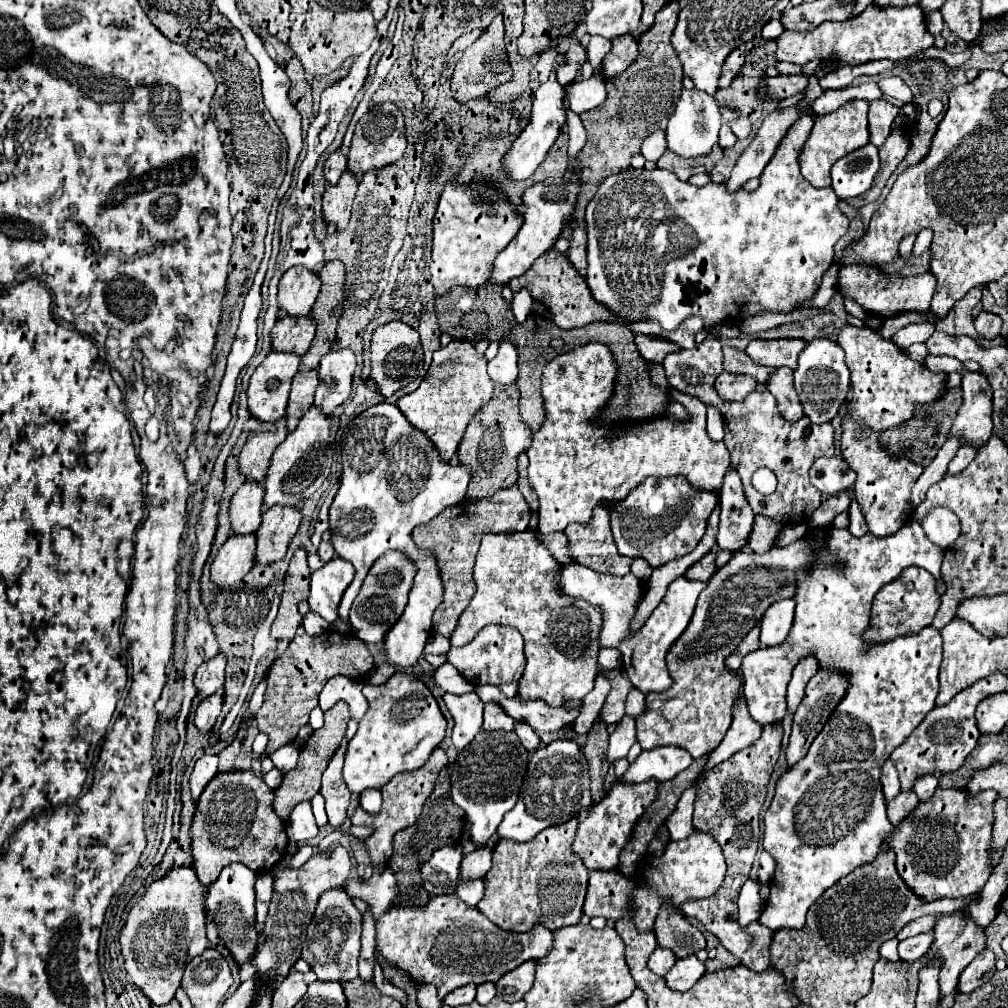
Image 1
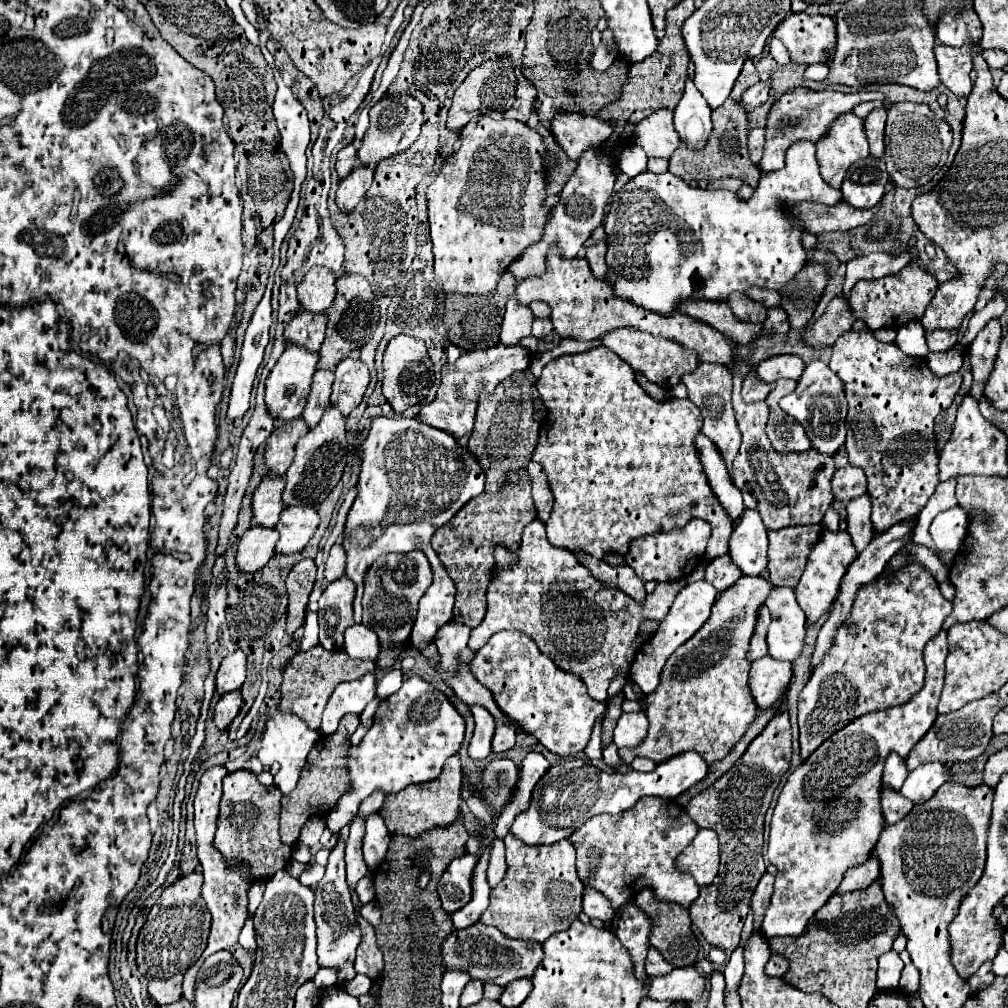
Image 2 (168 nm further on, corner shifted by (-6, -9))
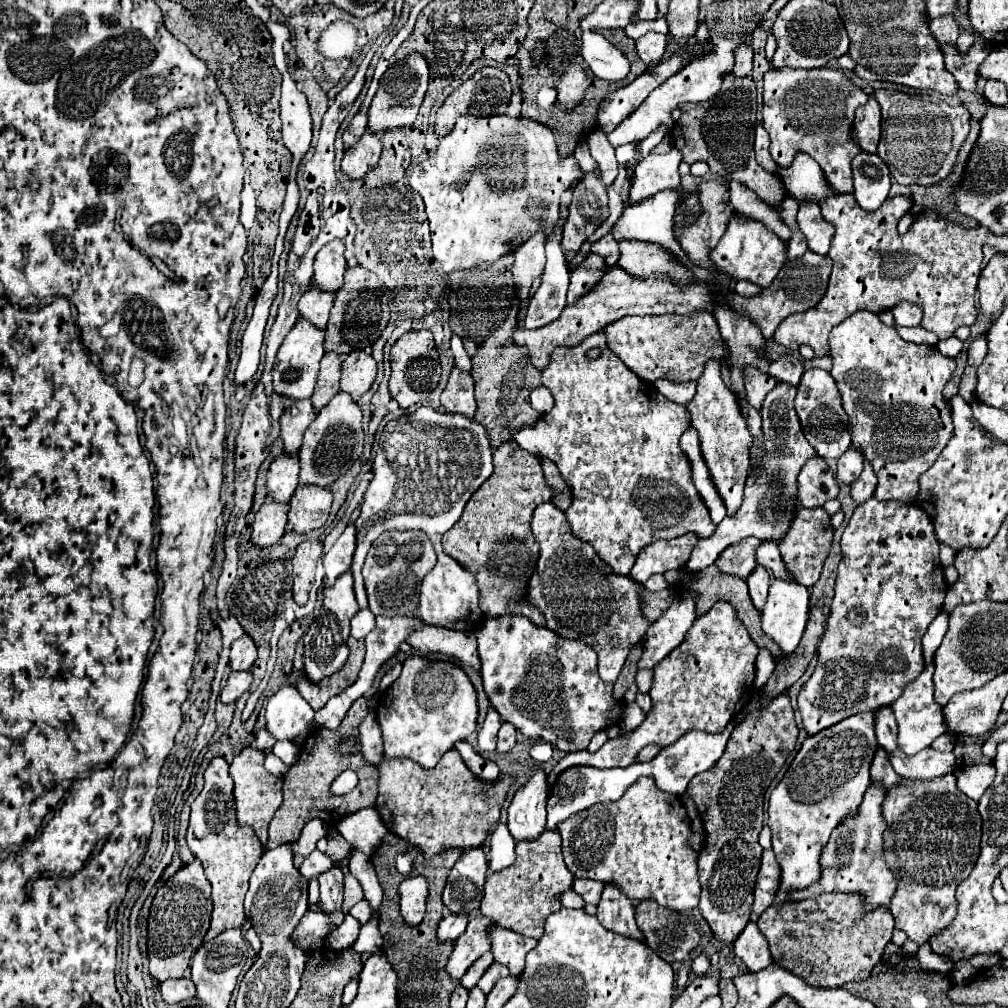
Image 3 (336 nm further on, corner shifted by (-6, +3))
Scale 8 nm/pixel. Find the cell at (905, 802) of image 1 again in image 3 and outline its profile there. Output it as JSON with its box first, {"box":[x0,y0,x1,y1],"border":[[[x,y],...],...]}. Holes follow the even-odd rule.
{"box":[871,750,901,790],"border":[[[877,750],[875,758],[873,758],[873,764],[871,764],[871,782],[873,784],[881,782],[883,790],[891,790],[901,782],[899,774],[895,774],[895,770],[893,770],[887,756],[889,754],[885,750]]]}

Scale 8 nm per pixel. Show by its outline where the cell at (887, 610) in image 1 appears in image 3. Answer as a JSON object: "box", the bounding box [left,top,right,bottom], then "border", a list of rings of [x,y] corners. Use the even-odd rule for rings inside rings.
{"box":[797,498,947,736],"border":[[[871,498],[871,502],[857,506],[843,532],[841,550],[843,560],[837,568],[835,598],[827,630],[819,644],[817,666],[797,698],[803,726],[809,736],[853,714],[887,706],[903,694],[905,686],[923,672],[921,638],[931,620],[943,610],[947,592],[943,566],[939,562],[939,542],[931,518],[927,518],[927,514],[915,504],[899,500],[879,502],[877,498]]]}

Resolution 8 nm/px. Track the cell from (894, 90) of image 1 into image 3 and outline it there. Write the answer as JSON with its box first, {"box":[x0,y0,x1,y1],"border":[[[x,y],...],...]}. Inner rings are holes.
{"box":[763,68,869,192],"border":[[[779,68],[765,74],[765,106],[763,126],[771,138],[771,158],[779,166],[789,166],[797,150],[805,150],[813,160],[823,166],[827,182],[839,192],[853,192],[851,160],[859,154],[853,144],[851,126],[855,108],[865,104],[869,96],[853,84],[841,70],[815,68],[815,70],[793,70]]]}

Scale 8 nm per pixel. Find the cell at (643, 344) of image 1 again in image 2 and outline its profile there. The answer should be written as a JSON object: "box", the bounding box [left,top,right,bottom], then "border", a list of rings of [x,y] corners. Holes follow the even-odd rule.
{"box":[529,328,699,388],"border":[[[619,328],[619,330],[611,330],[607,334],[603,334],[601,338],[595,338],[595,340],[589,340],[589,342],[583,342],[583,340],[563,340],[557,348],[553,350],[547,350],[543,354],[537,356],[537,360],[531,364],[529,368],[529,374],[533,374],[533,378],[537,380],[543,366],[549,364],[551,360],[563,356],[563,354],[575,354],[575,352],[587,352],[591,348],[597,348],[597,346],[605,346],[609,348],[611,352],[615,352],[623,362],[627,362],[635,372],[643,374],[649,382],[661,386],[661,388],[673,388],[677,384],[681,384],[681,378],[685,374],[691,374],[697,366],[699,366],[699,356],[695,354],[695,350],[689,350],[673,340],[667,340],[667,338],[659,338],[659,336],[651,336],[647,332],[639,332],[639,330],[633,330],[633,328]]]}

